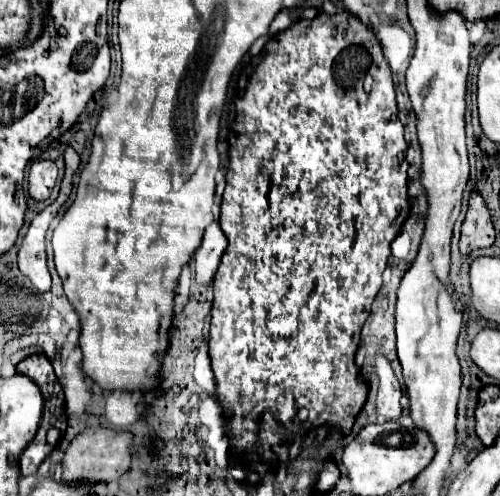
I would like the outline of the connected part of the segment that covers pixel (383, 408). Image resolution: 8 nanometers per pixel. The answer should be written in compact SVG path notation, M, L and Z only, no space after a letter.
M377 353L375 355L375 369L379 377L379 393L377 393L377 415L385 419L397 419L401 415L401 385L391 369L391 363Z

